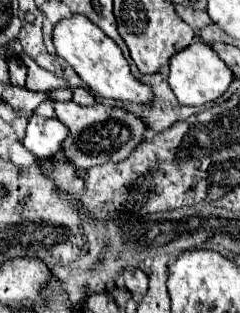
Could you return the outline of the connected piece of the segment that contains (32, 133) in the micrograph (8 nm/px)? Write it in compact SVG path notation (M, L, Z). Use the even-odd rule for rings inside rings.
M36 113L30 117L22 145L38 159L50 159L62 149L68 129L58 119L42 119Z

